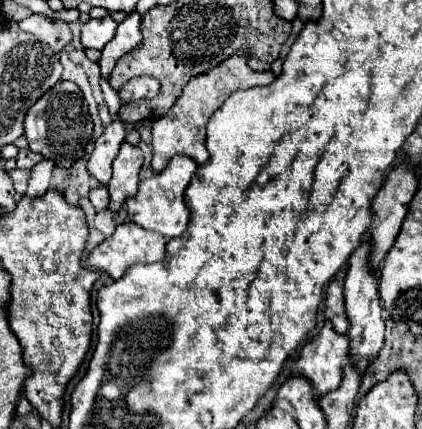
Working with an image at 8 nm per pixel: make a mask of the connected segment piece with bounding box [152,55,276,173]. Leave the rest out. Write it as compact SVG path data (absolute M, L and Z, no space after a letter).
M232 55L230 61L224 61L216 69L210 69L208 73L192 79L182 95L180 101L160 119L152 121L152 149L154 149L154 159L152 159L152 169L162 171L174 155L188 155L192 157L198 165L208 161L208 149L206 149L206 123L212 117L212 113L222 107L222 103L238 89L248 89L256 85L270 85L276 79L272 71L252 71L246 65L246 59L242 55Z

